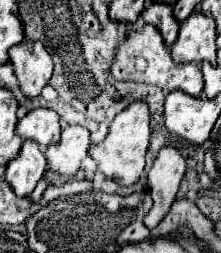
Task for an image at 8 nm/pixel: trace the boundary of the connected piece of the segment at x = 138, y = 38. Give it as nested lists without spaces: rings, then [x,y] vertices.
[[[145,24],[133,38],[129,32],[127,38],[119,44],[115,52],[115,60],[111,64],[111,74],[115,80],[131,80],[131,82],[145,82],[159,86],[163,92],[173,92],[173,90],[183,90],[191,96],[199,96],[203,92],[203,74],[197,64],[175,64],[171,60],[169,48],[163,42],[163,36],[159,30],[155,30],[151,24]]]

